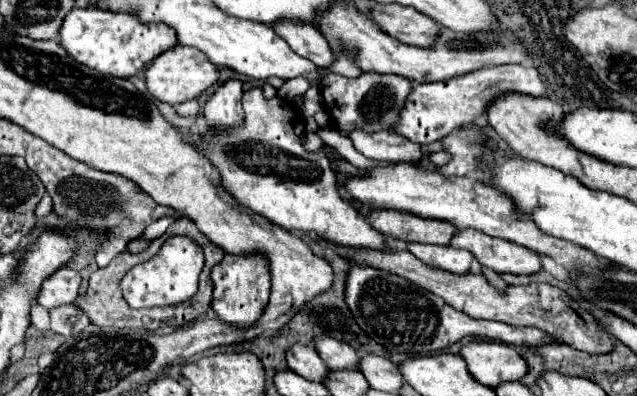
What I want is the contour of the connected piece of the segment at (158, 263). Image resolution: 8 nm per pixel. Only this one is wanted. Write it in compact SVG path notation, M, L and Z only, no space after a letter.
M173 236L161 246L159 254L153 260L149 260L147 264L137 264L123 276L121 292L131 308L179 304L189 300L197 292L201 270L203 270L201 246L195 240L189 240L189 236Z

